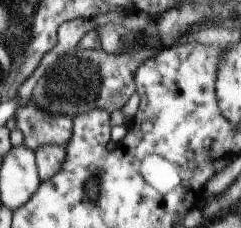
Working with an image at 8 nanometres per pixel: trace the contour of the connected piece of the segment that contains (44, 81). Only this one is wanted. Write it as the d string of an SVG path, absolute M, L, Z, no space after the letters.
M75 47L66 54L58 56L52 66L44 70L31 93L31 101L38 110L48 114L64 114L74 118L76 114L88 112L92 108L104 108L104 112L121 110L129 97L135 92L133 73L146 60L163 48L146 48L134 52L106 53L101 48L86 49Z

